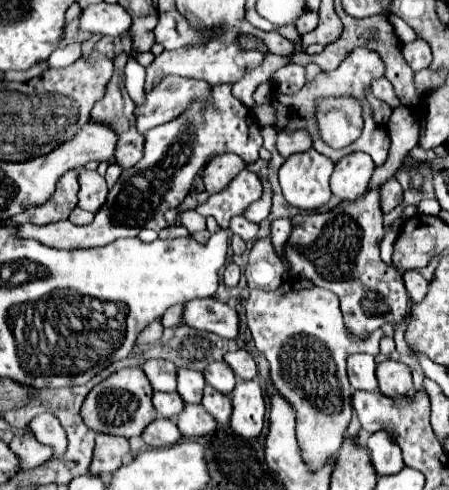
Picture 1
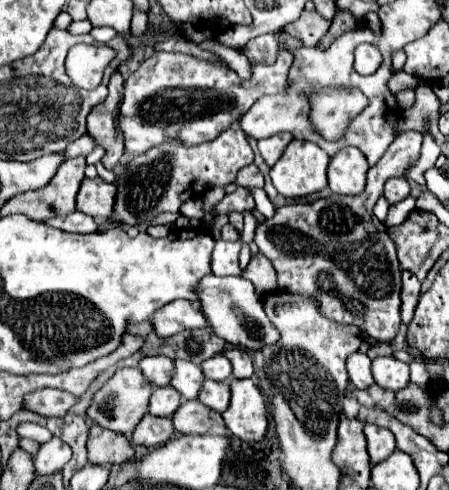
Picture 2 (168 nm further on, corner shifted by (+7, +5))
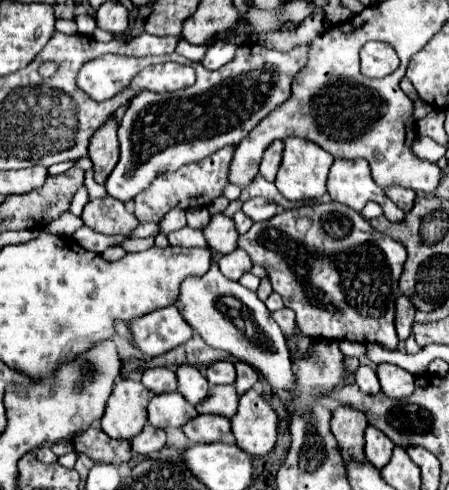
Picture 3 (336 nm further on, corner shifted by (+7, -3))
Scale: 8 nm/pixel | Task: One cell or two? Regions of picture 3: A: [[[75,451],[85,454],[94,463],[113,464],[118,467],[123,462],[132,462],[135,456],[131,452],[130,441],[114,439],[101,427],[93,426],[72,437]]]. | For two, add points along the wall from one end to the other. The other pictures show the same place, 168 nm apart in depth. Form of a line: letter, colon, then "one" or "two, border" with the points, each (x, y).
A: one

